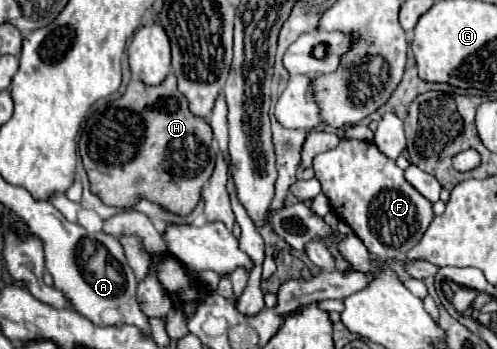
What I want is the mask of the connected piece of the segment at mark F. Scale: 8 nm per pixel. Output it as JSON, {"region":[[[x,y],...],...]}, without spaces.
{"region":[[[342,139],[336,149],[324,151],[314,159],[314,173],[322,183],[322,193],[326,193],[330,199],[332,211],[346,221],[354,229],[356,237],[362,239],[366,249],[382,261],[404,257],[422,239],[424,231],[434,219],[432,203],[404,179],[404,171],[392,159],[384,157],[374,143]]]}

